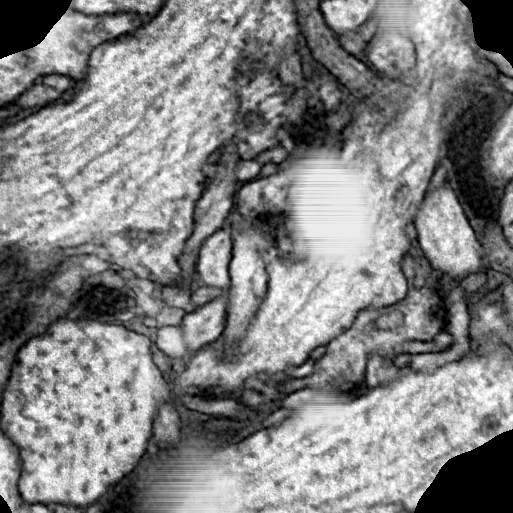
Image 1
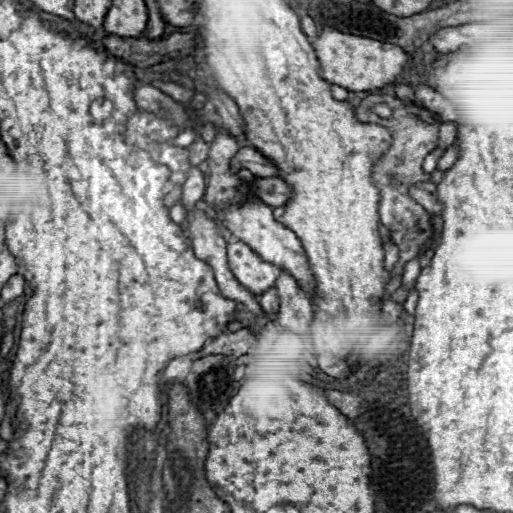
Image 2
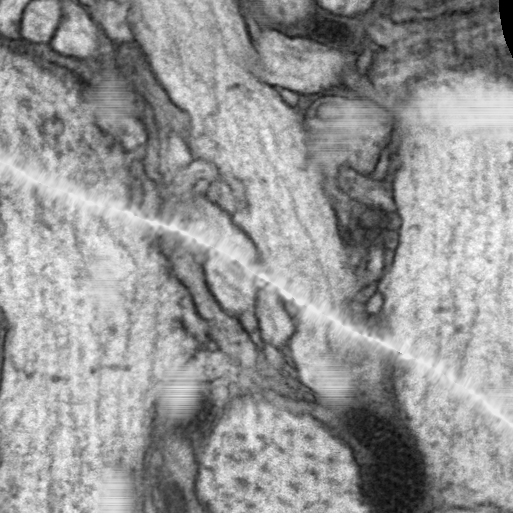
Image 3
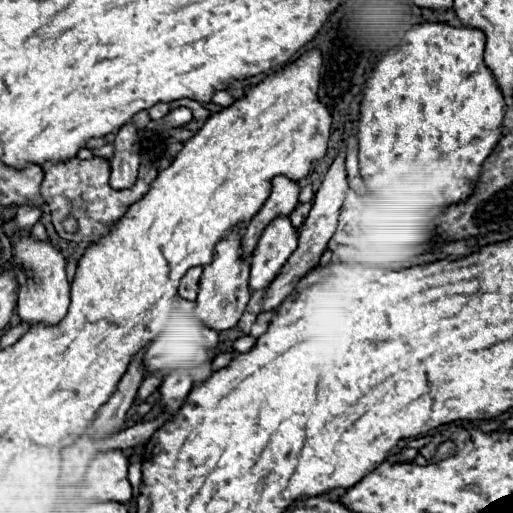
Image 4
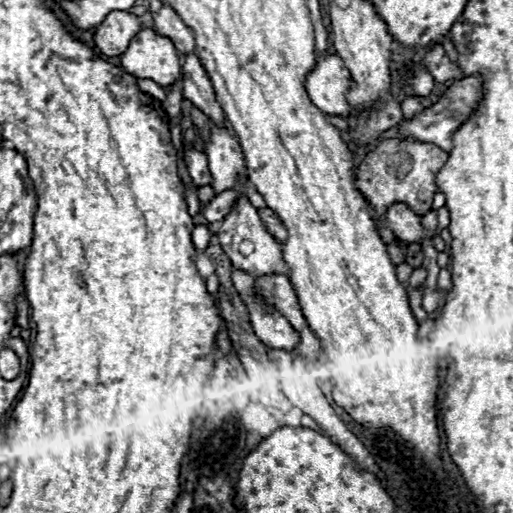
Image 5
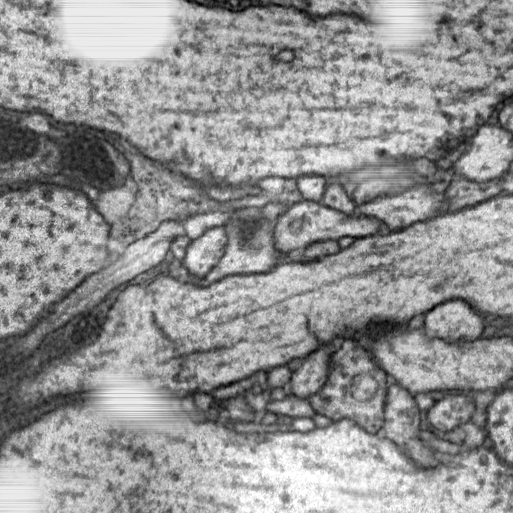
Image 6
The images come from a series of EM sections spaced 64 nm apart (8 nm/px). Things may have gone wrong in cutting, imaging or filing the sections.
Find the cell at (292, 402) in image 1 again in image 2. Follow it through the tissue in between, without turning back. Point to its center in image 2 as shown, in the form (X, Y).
(412, 271)

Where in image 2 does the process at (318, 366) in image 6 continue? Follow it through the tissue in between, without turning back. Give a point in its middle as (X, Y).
(426, 194)

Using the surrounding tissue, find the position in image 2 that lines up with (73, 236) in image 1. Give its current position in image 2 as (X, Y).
(145, 367)

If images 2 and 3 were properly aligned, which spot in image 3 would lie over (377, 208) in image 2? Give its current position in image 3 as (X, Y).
(335, 210)

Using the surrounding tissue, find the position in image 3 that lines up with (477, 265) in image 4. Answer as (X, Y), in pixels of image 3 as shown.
(132, 470)

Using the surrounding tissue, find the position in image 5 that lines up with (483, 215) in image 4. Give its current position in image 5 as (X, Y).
(204, 508)

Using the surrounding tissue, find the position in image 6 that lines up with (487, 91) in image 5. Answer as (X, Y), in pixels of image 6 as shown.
(427, 482)

